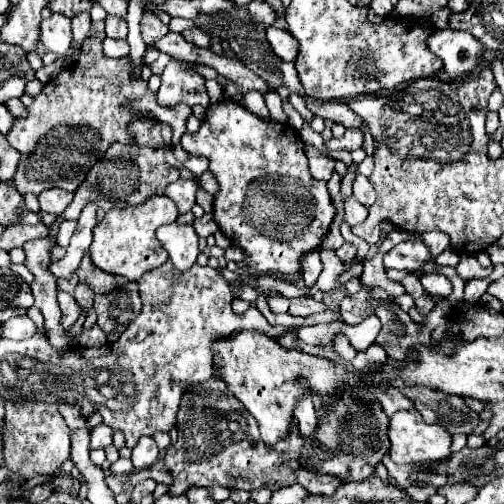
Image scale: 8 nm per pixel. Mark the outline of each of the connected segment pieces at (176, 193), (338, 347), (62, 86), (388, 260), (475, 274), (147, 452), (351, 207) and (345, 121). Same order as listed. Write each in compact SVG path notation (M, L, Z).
M179 178L175 184L167 186L165 196L169 196L177 204L179 214L185 214L197 204L197 190L199 190L199 184L195 180Z
M337 334L335 340L333 340L333 350L345 360L345 362L351 362L355 358L355 348L351 346L349 338L345 334Z
M99 38L85 40L79 62L47 82L43 92L27 108L25 118L15 118L7 140L21 152L19 172L13 178L21 194L41 194L49 188L75 192L111 144L135 144L129 122L141 116L167 122L175 128L175 144L179 142L185 132L187 104L177 104L175 108L161 106L147 82L133 76L129 60L129 56L107 58Z
M421 240L399 242L383 256L385 268L397 268L397 270L409 270L409 272L419 270L427 260L433 260L433 258L429 254L429 248Z
M463 254L456 266L457 274L464 280L468 281L472 278L485 278L489 276L494 266L491 265L487 268L481 266L475 255Z
M145 436L143 440L139 440L139 444L135 444L133 456L131 456L135 470L151 468L157 462L157 458L159 458L159 448L157 448L157 444L155 444L153 438Z
M351 194L345 202L345 222L349 226L357 226L357 224L363 224L365 218L367 218L367 208L359 204L357 198Z
M307 100L307 106L313 114L321 116L321 118L329 118L337 124L343 124L345 128L357 128L364 134L364 145L366 147L373 147L374 141L367 130L367 124L359 118L359 114L355 114L345 102L319 102L319 100Z

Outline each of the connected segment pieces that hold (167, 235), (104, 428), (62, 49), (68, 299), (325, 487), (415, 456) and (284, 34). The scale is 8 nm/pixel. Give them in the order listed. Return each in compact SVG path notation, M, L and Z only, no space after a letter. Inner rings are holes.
M167 224L157 230L157 238L169 254L169 260L177 272L187 272L199 256L197 234L193 226Z
M99 424L91 428L91 448L107 448L113 442L113 430L107 424Z
M51 14L41 22L41 44L55 52L57 56L69 56L73 32L71 32L71 20L63 14Z
M59 292L59 296L57 296L57 300L59 300L59 306L61 306L61 312L63 312L63 318L61 318L61 326L65 328L65 330L69 330L75 322L77 322L77 318L79 318L79 304L75 302L75 298L73 296L69 296L67 292Z
M301 468L301 472L297 474L297 482L303 488L307 488L311 494L325 494L325 496L331 496L343 484L343 480L339 480L339 476L313 472L307 468Z
M407 410L407 412L397 412L389 418L389 440L391 440L391 450L389 456L395 464L407 464L407 462L439 462L451 456L451 434L439 426L439 424L427 424L419 412Z
M269 26L269 28L267 28L267 40L269 40L273 52L275 52L283 62L293 62L293 60L295 60L297 52L299 52L299 44L297 44L297 40L295 40L287 30Z

